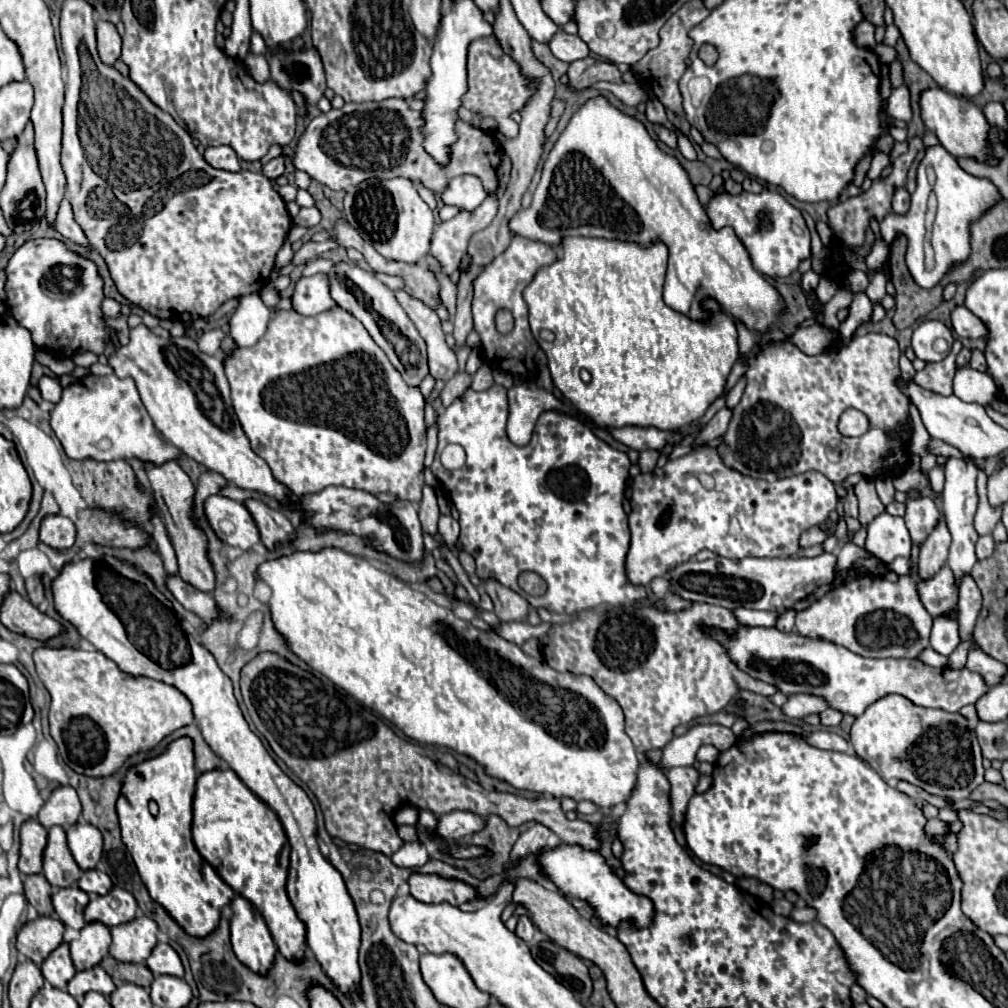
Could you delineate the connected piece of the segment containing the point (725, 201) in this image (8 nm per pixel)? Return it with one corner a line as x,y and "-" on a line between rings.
763,190
761,194
741,192
739,196
731,196
727,192
713,196
707,206
709,220
713,228
731,226
737,238
751,254
751,262
757,272
769,278
787,278
797,266
811,258
811,234
805,224
803,214
791,206
777,190

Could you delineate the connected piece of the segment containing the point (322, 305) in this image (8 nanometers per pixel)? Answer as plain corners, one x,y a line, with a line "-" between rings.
315,274
309,278
301,278
295,284
293,308
305,316
315,316
333,308
335,302
329,296
329,280
327,274

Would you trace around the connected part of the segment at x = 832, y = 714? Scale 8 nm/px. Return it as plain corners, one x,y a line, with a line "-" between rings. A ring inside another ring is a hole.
827,708
827,710
821,712
819,716
821,716
821,724
823,724
823,726
837,726
837,724
841,724
841,720
843,720
843,714
841,714
839,710
833,710
833,708

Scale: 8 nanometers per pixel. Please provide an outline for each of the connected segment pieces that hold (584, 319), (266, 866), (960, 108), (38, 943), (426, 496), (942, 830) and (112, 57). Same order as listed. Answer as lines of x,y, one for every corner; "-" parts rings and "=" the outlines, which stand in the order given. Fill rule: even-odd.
571,236
571,238
563,238
561,246
559,246
559,258
557,262
553,262
551,266
543,266
537,270
535,278
531,280
531,284
523,290
523,298
529,306
529,326
535,338
539,338
539,330
547,328
555,334
553,342
545,342
545,340
537,340
539,346
543,348
543,352
547,354
549,360
549,372
553,378
553,384
561,390
561,394
579,410
583,412
587,418
591,418
597,426
653,426
659,430
679,430
683,426
689,426
693,420
701,418
707,410
707,406
725,390
725,382
727,376
739,356
739,348
737,348
737,330
735,324
731,320
731,316
719,306
717,300
713,298
705,298
703,300
703,310
709,314
709,318
705,320
691,320
689,316
669,308
663,302
663,282
665,282
665,270
667,270
667,246
657,240
651,246
641,246
637,242
623,242
623,240
605,240
605,238
583,238
583,236
-
585,368
591,372
593,380
591,384
583,384
579,378
579,370
=
217,768
199,776
193,798
193,842
217,874
261,912
279,952
291,962
301,962
307,950
307,932
285,892
289,876
287,836
277,814
261,802
233,770
=
931,88
921,94
921,116
925,126
939,138
941,146
953,154
955,158
971,158
989,166
997,166
1001,160
993,154
993,146
989,144
987,134
991,132
991,126
981,112
979,106
975,106
969,100
961,100
943,88
=
53,916
29,920
17,934
17,950
35,964
41,964
63,942
63,928
63,922
=
423,486
423,500
421,500
421,508
419,508
419,520
421,526
425,528
425,532
429,532
433,536
433,532
437,532
437,520
439,520
439,508
437,508
437,498
431,486
=
939,818
929,820
927,826
925,826
925,830
927,830
929,834
935,834
935,836
945,836
945,834
951,832
951,830
949,830
949,824
947,824
947,822
941,822
=
105,20
97,22
97,50
101,62
109,66
113,66
121,56
121,36
117,34
115,26

